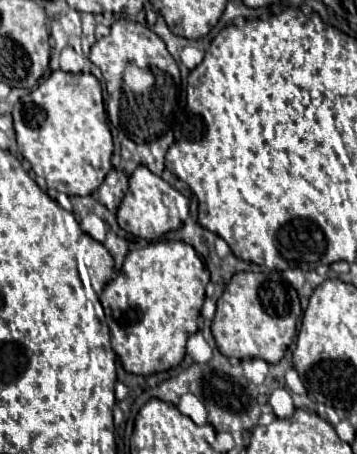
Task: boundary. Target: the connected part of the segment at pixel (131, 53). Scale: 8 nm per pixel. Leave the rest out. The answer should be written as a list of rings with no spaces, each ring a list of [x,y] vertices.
[[[119,19],[111,25],[111,33],[103,39],[99,39],[89,53],[89,59],[101,69],[103,79],[105,79],[105,87],[109,93],[107,99],[107,107],[119,107],[119,99],[121,99],[121,83],[123,83],[123,69],[127,67],[127,63],[133,63],[137,67],[157,67],[165,73],[169,73],[175,81],[179,81],[179,67],[175,63],[175,59],[171,57],[171,53],[167,51],[163,39],[159,35],[155,35],[149,27],[131,21],[131,19]]]

